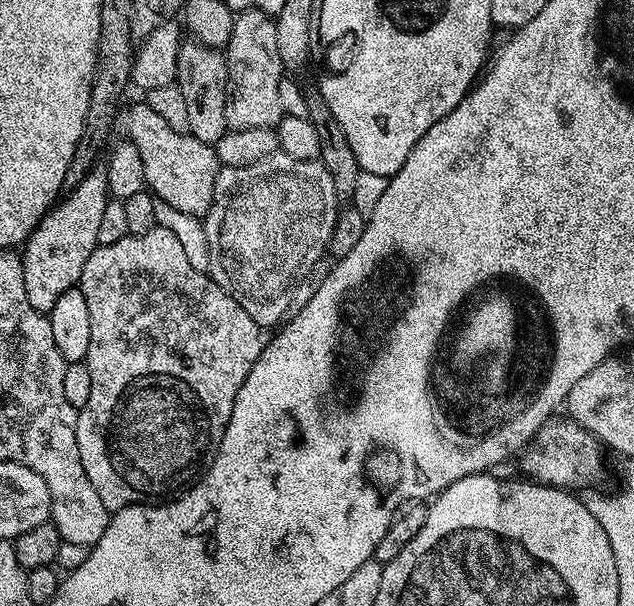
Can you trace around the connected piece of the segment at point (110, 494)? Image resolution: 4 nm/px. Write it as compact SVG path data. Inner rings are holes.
M160 226L147 230L147 234L143 234L142 236L130 234L119 238L119 242L111 242L111 246L97 247L91 254L91 258L87 258L87 266L83 266L83 274L81 275L79 287L83 298L87 298L87 311L91 313L91 346L87 346L87 354L83 361L87 366L87 370L91 370L91 398L87 398L87 406L83 406L77 413L79 458L83 458L83 470L87 470L87 482L91 482L91 486L95 486L95 494L99 494L99 502L103 502L103 506L108 508L110 513L115 513L119 511L120 508L126 508L132 504L160 504L163 498L169 498L174 494L184 493L186 490L192 488L193 485L205 475L205 469L208 468L209 463L213 460L213 456L217 453L218 446L221 445L225 427L231 418L231 410L235 406L235 398L239 394L239 390L243 386L247 374L251 374L251 366L255 366L259 354L265 349L267 340L266 337L261 337L261 332L263 332L262 325L257 324L255 318L251 318L251 314L247 314L247 310L243 310L243 306L239 306L239 302L230 292L223 290L223 286L216 284L216 282L209 277L208 272L195 270L195 266L191 266L191 262L183 250L183 245L179 243L179 238L175 238L175 234L171 234L171 230Z

